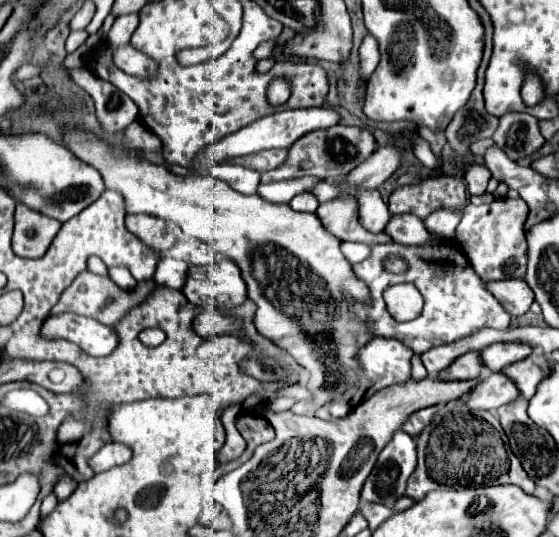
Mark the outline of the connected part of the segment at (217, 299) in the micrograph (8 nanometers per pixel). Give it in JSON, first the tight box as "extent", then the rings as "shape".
{"extent":[183,259,247,311],"shape":[[[223,259],[207,267],[191,267],[183,295],[193,305],[211,305],[221,311],[233,309],[247,301],[247,285],[237,263]]]}

